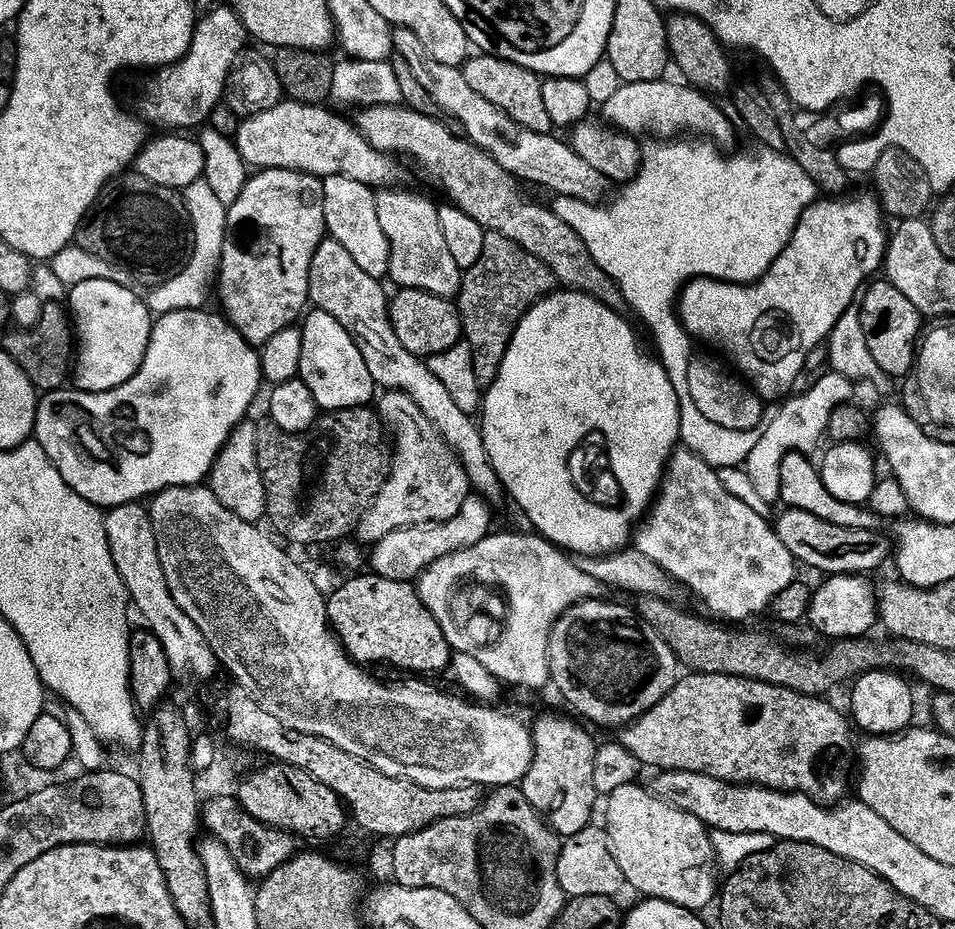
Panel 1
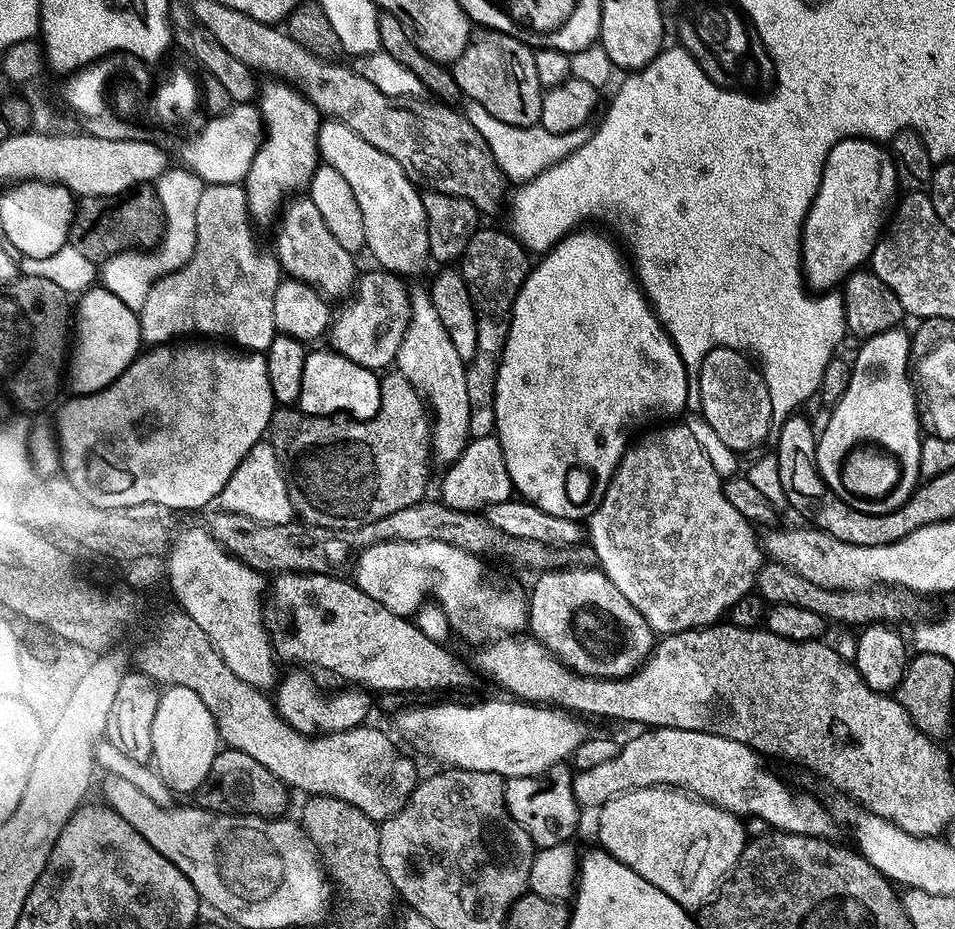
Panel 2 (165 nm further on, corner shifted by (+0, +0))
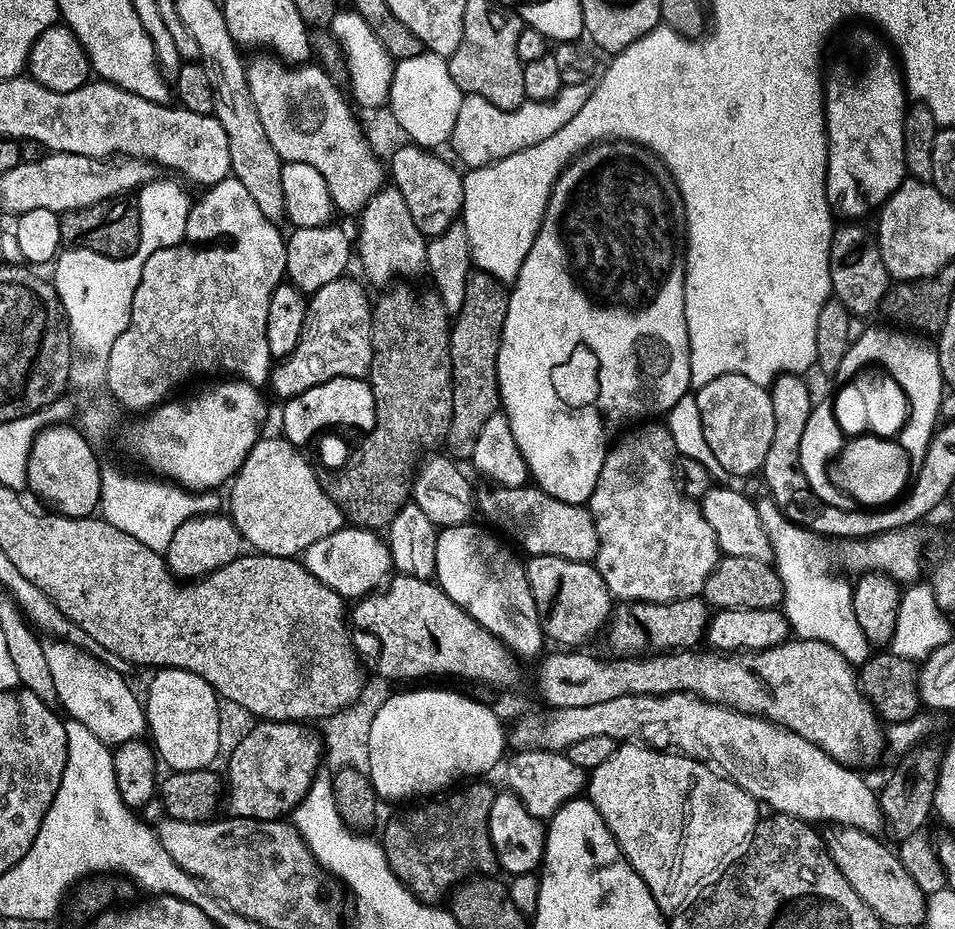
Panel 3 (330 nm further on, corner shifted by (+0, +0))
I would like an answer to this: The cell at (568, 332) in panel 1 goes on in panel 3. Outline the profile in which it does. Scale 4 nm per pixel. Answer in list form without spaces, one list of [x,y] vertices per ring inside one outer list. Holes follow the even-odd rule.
[[[609,140],[592,145],[564,167],[563,174],[552,187],[540,223],[540,232],[534,238],[530,254],[526,254],[508,292],[506,322],[498,350],[498,386],[502,411],[510,422],[510,430],[514,430],[514,442],[518,442],[518,450],[522,450],[529,477],[534,481],[535,487],[550,494],[555,500],[587,505],[602,471],[603,460],[607,458],[610,445],[617,439],[616,431],[624,427],[627,429],[649,418],[659,417],[656,416],[659,412],[660,415],[666,414],[675,406],[678,398],[689,395],[692,371],[684,309],[685,259],[684,200],[680,197],[680,191],[671,172],[659,156],[630,140]]]

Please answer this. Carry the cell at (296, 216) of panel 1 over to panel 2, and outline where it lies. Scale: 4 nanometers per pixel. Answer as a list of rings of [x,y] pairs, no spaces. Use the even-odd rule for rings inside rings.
[[[279,78],[265,79],[259,85],[258,107],[266,131],[264,139],[260,141],[260,149],[254,154],[248,175],[242,181],[242,187],[248,194],[248,209],[253,221],[275,221],[281,215],[286,201],[303,193],[312,183],[316,169],[322,163],[318,146],[322,117],[300,89]]]

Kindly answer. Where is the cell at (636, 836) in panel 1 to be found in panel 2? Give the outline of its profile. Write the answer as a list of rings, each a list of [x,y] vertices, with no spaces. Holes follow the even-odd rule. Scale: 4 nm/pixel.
[[[635,788],[604,803],[599,809],[599,847],[608,852],[618,862],[630,866],[646,882],[658,886],[662,894],[674,898],[684,908],[699,910],[716,895],[721,884],[728,879],[733,866],[738,862],[746,843],[745,821],[733,812],[706,803],[699,798],[689,798],[680,790],[658,788]]]

